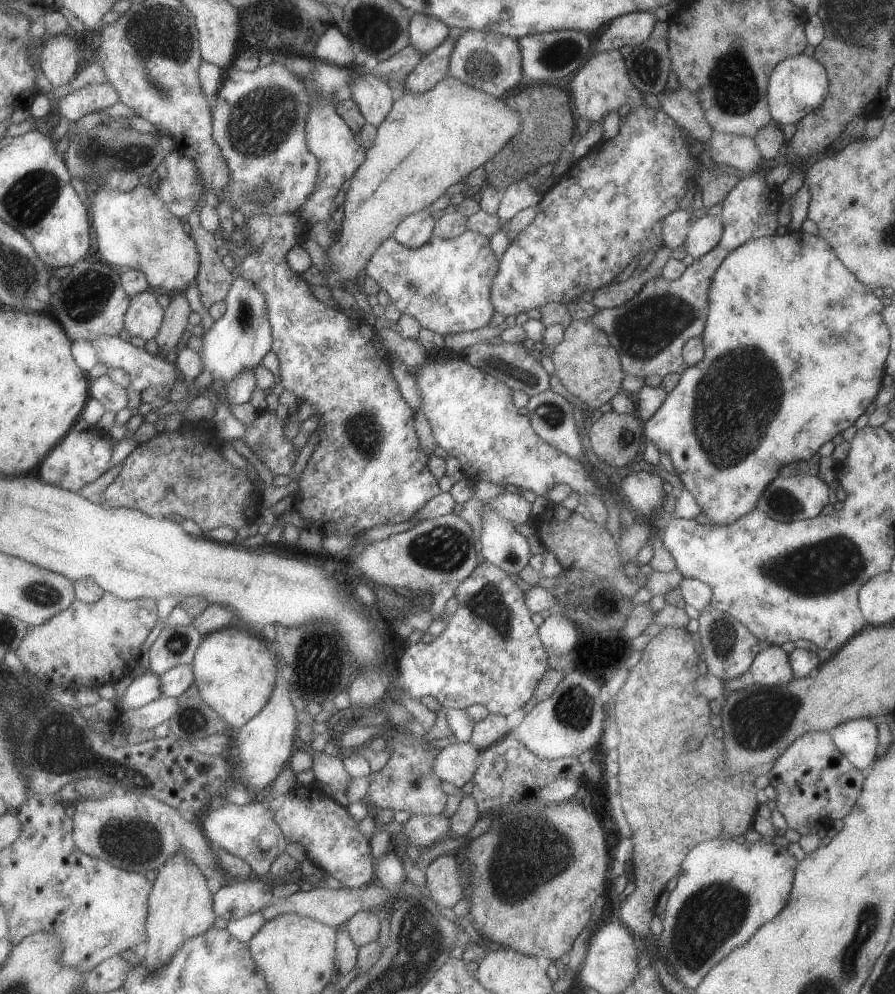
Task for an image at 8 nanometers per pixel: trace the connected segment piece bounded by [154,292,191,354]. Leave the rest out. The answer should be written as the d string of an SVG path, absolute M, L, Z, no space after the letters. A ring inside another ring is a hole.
M178 292L171 297L161 327L154 338L159 348L164 350L164 354L168 354L180 342L184 330L190 327L190 313L191 308L185 292Z

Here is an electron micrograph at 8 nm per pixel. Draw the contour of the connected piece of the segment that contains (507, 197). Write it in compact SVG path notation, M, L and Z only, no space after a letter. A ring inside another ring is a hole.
M528 180L512 182L501 196L500 207L496 215L507 227L510 220L512 220L518 212L529 207L537 207L541 202L541 198L541 194L530 186Z

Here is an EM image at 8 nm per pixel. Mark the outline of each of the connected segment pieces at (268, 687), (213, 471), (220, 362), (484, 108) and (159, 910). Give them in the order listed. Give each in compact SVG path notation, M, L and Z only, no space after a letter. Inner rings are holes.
M232 625L205 634L192 664L201 697L226 719L233 732L267 705L277 679L277 664L269 646L257 636Z
M183 423L174 431L156 432L147 442L140 443L122 462L123 469L118 476L104 490L105 506L116 508L126 507L146 513L151 517L169 517L170 514L178 514L182 518L193 520L203 532L217 529L218 527L230 527L237 531L246 524L260 521L260 510L263 500L260 497L260 489L243 469L232 465L218 451L214 440L210 440L204 434L204 440L194 432L193 425Z
M238 276L233 281L225 302L226 313L215 320L212 328L202 337L203 349L200 356L203 370L211 372L213 379L228 382L246 369L261 364L262 358L271 350L273 336L264 294L250 280Z
M450 75L427 92L405 91L398 94L390 113L377 127L378 136L373 146L366 151L365 162L351 178L348 192L342 193L340 198L338 230L332 234L332 244L325 250L326 258L330 262L330 270L325 272L331 282L328 287L342 287L346 282L355 282L358 276L365 272L364 266L366 262L370 262L374 250L378 250L378 246L386 238L392 237L402 220L410 214L427 209L443 196L450 186L465 181L470 172L484 166L508 145L510 138L521 130L521 125L521 114L508 108L504 99L494 98Z
M172 854L158 869L158 878L149 897L146 941L140 951L142 966L146 966L150 972L160 970L186 940L205 934L212 928L216 918L213 894L208 888L206 876L194 862L186 858L186 854Z

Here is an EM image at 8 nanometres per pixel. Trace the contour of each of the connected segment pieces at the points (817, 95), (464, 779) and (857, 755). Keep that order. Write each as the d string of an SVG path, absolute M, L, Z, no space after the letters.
M806 54L782 60L768 82L768 108L771 120L778 126L797 124L804 116L815 110L829 94L829 76L825 67L814 57Z
M469 741L442 748L434 762L434 774L443 782L462 788L472 781L476 768L482 763L483 754Z
M871 718L844 722L829 732L841 754L865 775L874 768L878 754L878 726Z

